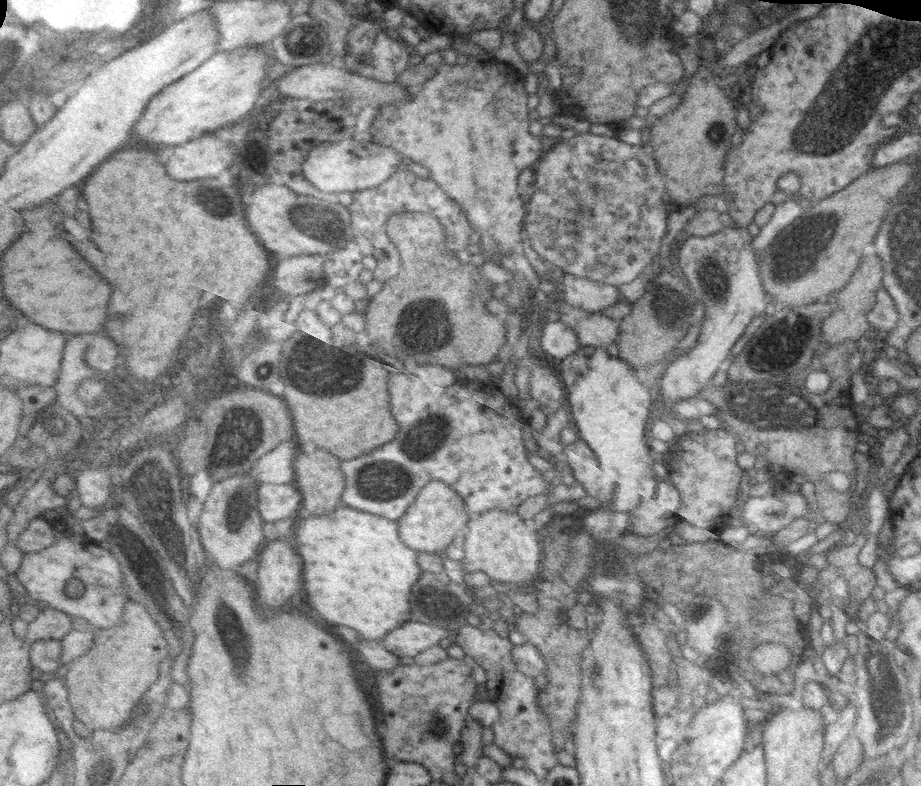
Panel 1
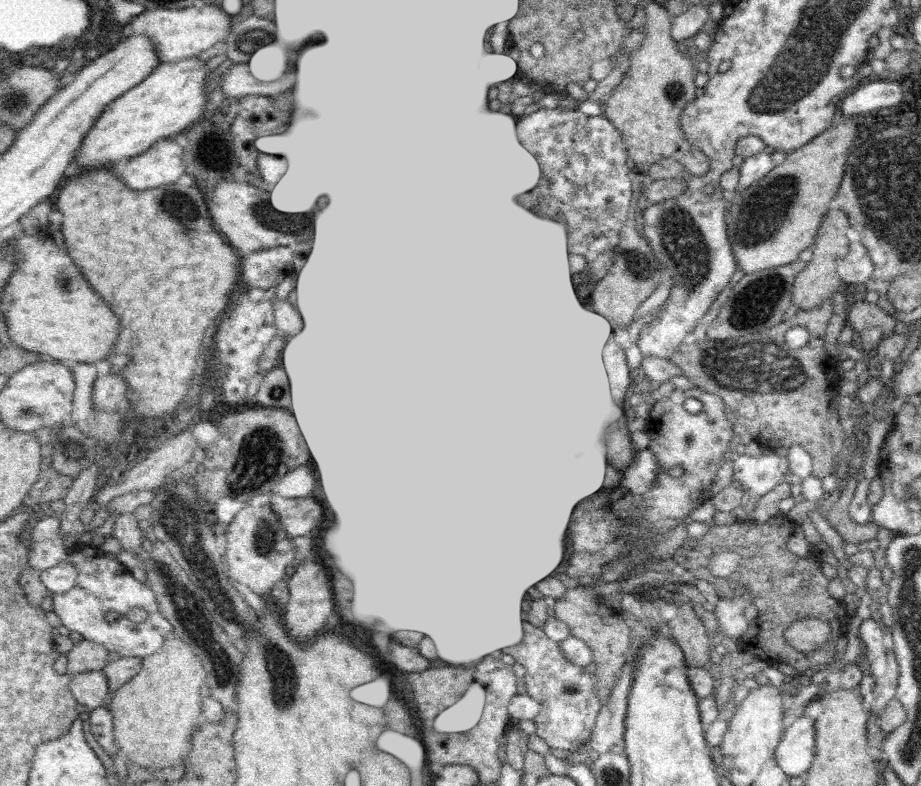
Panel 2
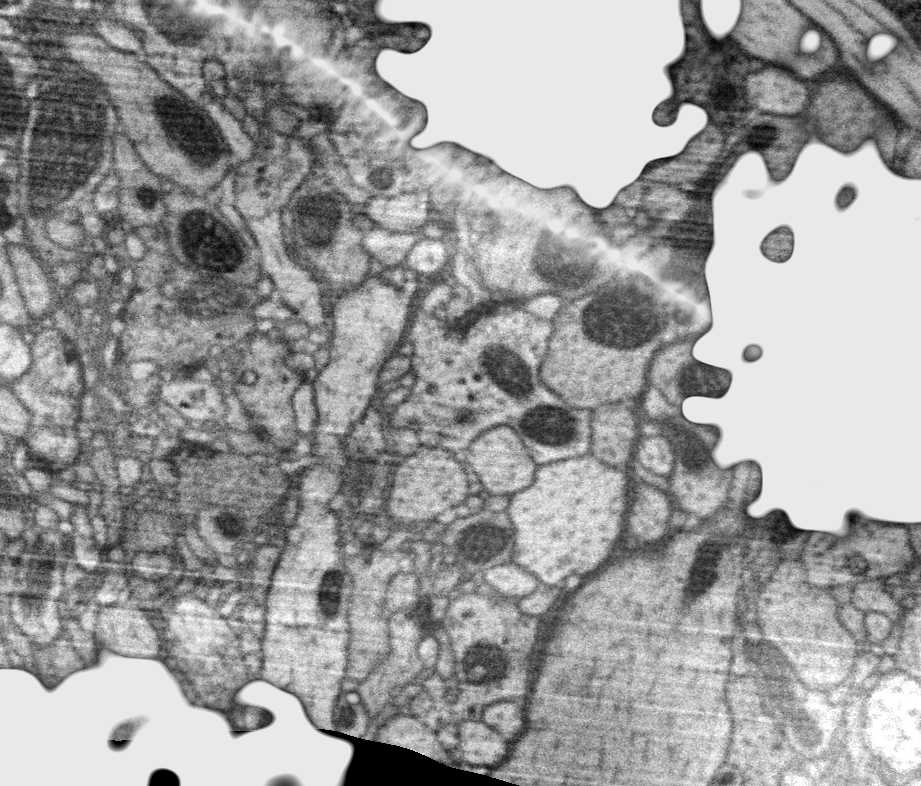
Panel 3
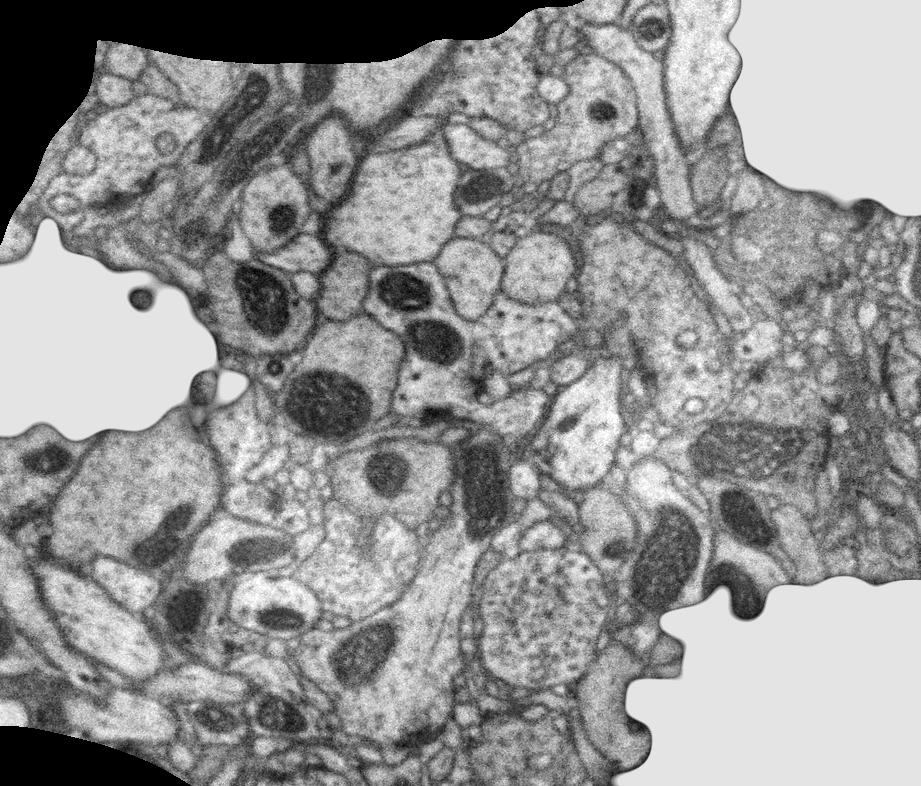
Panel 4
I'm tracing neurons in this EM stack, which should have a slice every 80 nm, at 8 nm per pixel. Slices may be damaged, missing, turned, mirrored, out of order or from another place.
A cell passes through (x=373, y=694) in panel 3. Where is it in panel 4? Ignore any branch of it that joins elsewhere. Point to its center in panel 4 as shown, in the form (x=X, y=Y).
(x=600, y=105)

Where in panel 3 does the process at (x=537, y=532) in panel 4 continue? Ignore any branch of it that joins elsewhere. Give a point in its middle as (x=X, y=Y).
(x=407, y=214)

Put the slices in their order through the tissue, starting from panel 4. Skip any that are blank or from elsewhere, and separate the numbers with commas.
4, 2, 1, 3

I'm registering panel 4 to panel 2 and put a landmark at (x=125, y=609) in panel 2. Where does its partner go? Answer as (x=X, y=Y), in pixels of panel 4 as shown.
(x=151, y=143)

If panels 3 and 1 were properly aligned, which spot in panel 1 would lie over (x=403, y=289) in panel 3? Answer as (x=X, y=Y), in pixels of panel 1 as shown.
(x=583, y=377)

